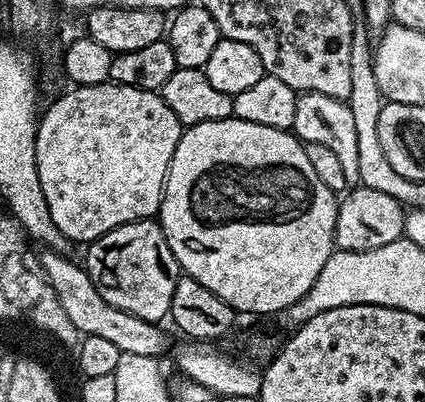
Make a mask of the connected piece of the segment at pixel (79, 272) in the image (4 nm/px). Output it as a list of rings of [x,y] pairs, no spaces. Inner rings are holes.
[[[43,251],[40,256],[42,272],[46,280],[52,286],[56,298],[60,300],[60,306],[64,306],[64,314],[72,321],[72,326],[83,336],[95,336],[105,338],[116,346],[116,350],[128,354],[142,354],[162,358],[169,346],[170,340],[162,329],[161,323],[153,324],[142,318],[136,318],[134,314],[128,314],[100,298],[92,278],[86,272],[81,263],[73,264],[69,255],[61,252]]]

